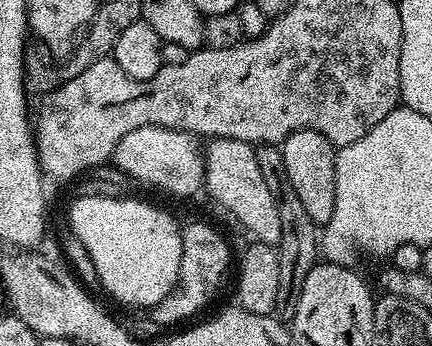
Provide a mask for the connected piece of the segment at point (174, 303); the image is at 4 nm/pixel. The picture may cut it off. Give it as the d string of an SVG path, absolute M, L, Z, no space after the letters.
M194 220L191 224L183 223L180 231L182 233L182 249L180 250L180 270L178 271L178 282L166 297L153 308L149 309L151 316L158 324L178 324L189 316L197 314L201 308L210 304L210 299L218 292L226 271L231 271L230 244L210 224L202 220Z

